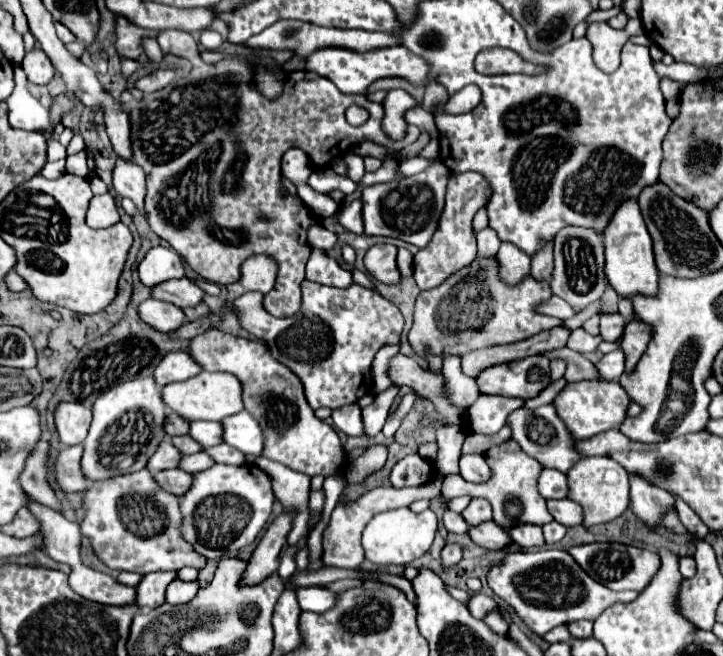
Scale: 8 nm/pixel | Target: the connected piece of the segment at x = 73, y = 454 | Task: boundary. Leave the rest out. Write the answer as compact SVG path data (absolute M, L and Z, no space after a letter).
M74 445L74 447L64 449L64 451L60 453L60 457L58 457L58 465L56 465L58 483L60 483L62 491L66 491L66 493L86 491L86 487L88 487L88 483L90 483L90 481L84 477L82 467L80 467L82 451L84 451L82 445Z

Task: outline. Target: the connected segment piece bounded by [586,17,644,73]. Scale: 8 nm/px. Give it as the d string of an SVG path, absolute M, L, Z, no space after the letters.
M638 17L628 19L626 27L614 29L608 23L592 23L588 27L588 41L594 49L594 63L604 73L612 73L620 65L620 51L634 35L642 35L642 21Z

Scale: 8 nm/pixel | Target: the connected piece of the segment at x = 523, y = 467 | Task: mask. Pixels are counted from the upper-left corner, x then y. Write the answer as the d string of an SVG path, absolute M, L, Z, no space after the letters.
M510 439L504 441L496 447L490 447L485 452L485 458L490 469L492 469L492 479L486 483L468 483L462 477L452 477L446 475L444 477L444 485L441 487L441 495L446 499L454 499L454 497L468 496L471 498L484 497L494 511L494 521L504 527L510 529L512 525L520 525L520 523L532 523L532 525L546 525L552 521L552 515L546 509L546 499L538 493L538 477L540 471L544 469L534 457L526 455L520 445Z

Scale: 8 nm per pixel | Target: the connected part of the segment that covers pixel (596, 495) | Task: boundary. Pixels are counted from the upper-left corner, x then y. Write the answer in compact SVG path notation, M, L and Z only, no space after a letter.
M584 457L568 471L570 499L584 509L584 527L608 523L620 517L630 507L630 481L628 471L608 457Z

